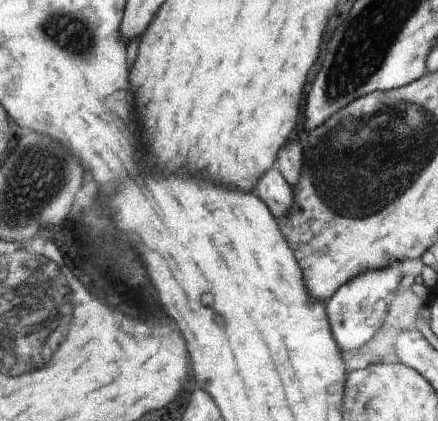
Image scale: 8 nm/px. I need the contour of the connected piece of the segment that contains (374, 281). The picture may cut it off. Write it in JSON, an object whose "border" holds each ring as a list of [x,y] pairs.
{"border":[[[394,262],[385,268],[368,271],[362,276],[358,276],[358,280],[352,280],[350,284],[346,284],[346,288],[342,288],[342,292],[338,290],[338,294],[334,294],[325,303],[333,336],[344,352],[361,351],[364,344],[368,343],[384,326],[390,303],[397,295],[396,291],[401,286],[401,280],[404,277],[401,266],[402,262]]]}

